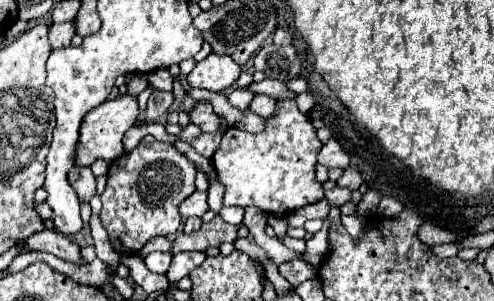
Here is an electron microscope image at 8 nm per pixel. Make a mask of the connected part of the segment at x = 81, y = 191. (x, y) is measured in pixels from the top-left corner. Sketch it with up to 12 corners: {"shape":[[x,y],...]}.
{"shape":[[72,167],[68,181],[80,203],[96,193],[96,177],[90,167]]}

